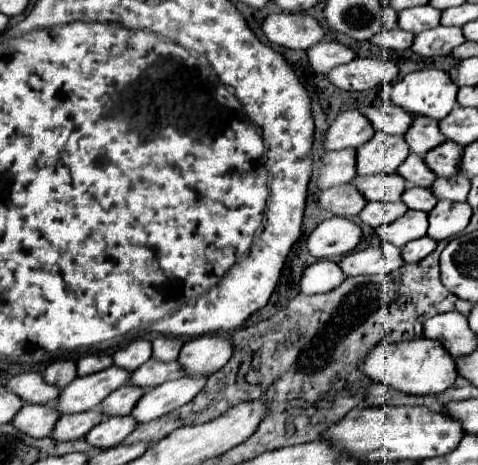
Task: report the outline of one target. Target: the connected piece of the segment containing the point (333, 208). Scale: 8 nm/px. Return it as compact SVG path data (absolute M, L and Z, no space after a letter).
M340 184L320 192L320 206L334 216L358 216L360 210L368 204L362 192L354 184Z

